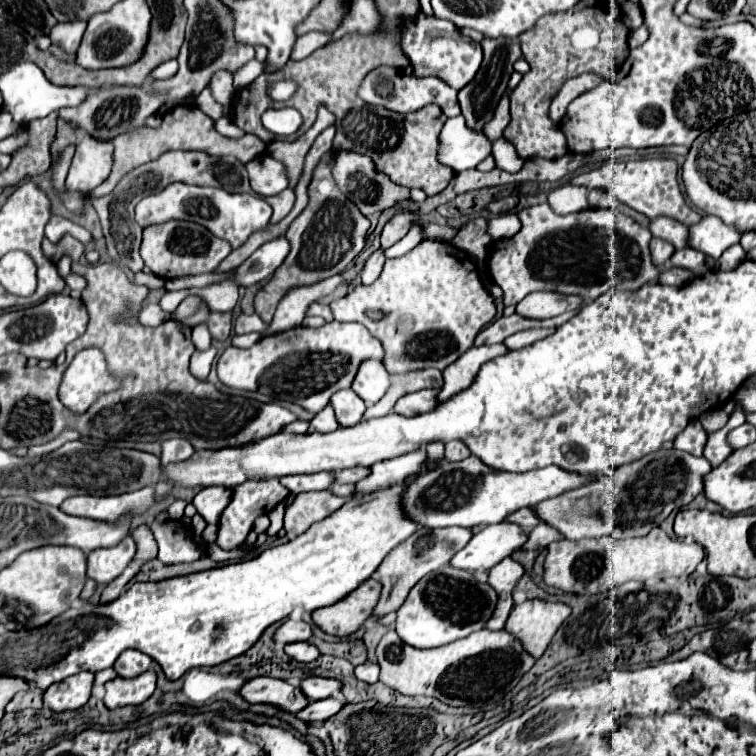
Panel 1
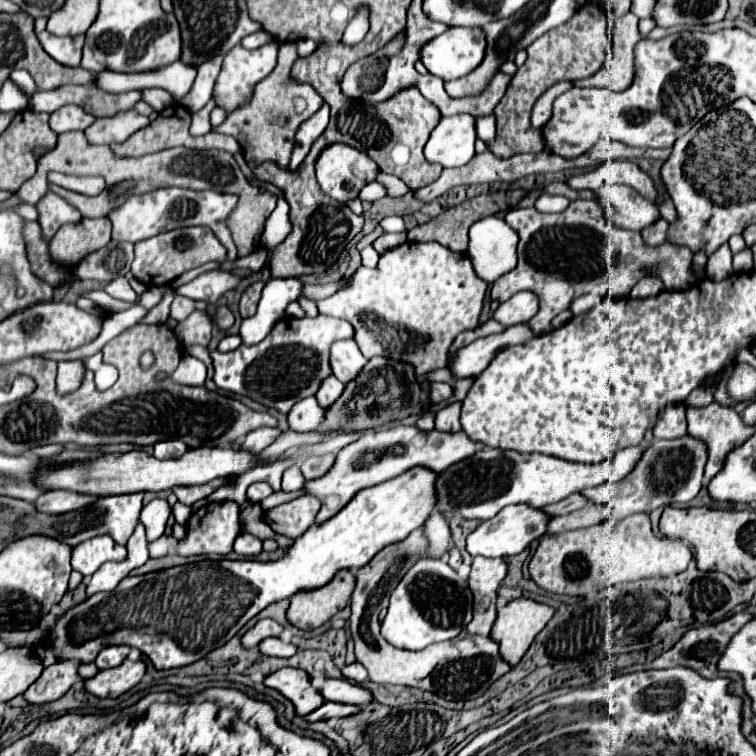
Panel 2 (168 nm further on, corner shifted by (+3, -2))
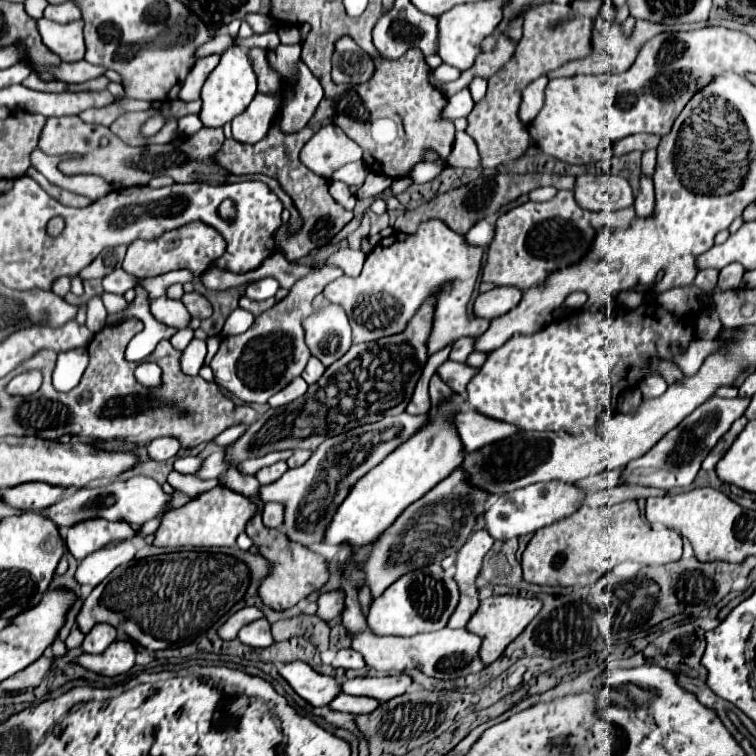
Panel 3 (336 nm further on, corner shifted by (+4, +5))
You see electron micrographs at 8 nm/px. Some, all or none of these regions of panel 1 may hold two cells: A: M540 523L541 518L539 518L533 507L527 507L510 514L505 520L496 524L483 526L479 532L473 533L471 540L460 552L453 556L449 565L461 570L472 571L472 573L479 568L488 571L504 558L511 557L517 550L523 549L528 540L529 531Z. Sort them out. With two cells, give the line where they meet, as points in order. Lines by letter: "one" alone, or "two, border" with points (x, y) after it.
A: two, border (505, 520), (516, 522), (528, 533)

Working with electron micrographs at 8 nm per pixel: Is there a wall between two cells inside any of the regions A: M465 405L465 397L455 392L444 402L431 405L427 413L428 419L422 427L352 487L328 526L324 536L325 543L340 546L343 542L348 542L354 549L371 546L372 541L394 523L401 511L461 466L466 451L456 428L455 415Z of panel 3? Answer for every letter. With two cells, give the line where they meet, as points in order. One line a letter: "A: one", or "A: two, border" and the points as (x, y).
A: one

